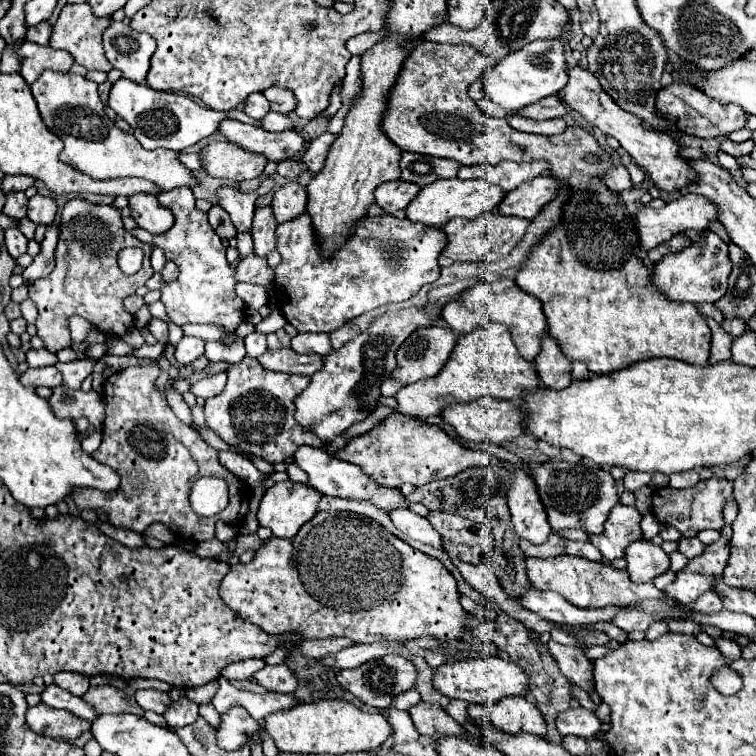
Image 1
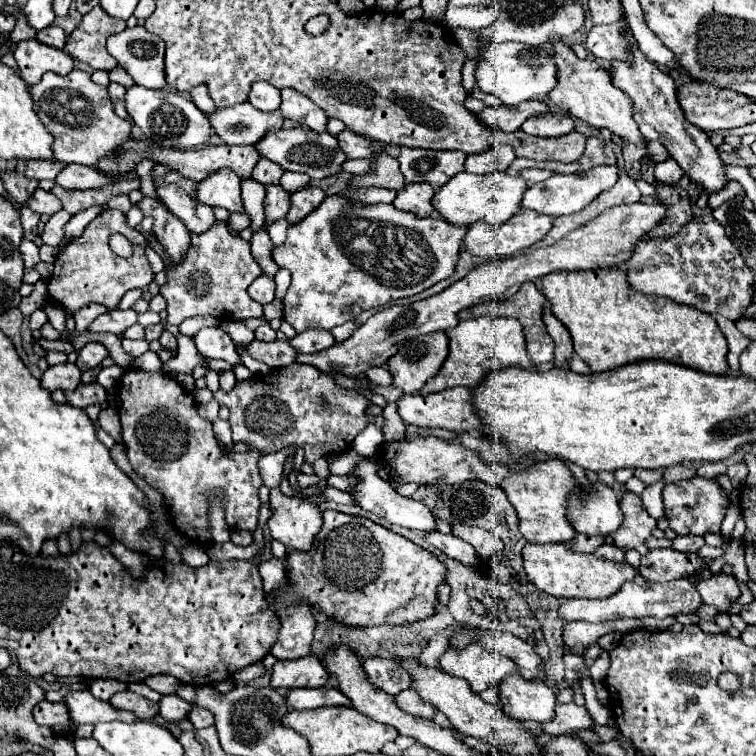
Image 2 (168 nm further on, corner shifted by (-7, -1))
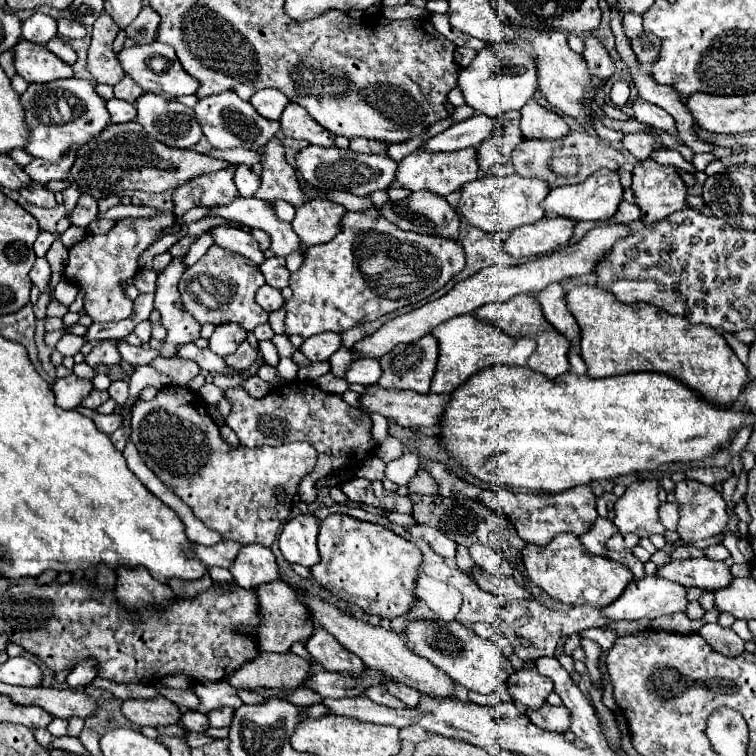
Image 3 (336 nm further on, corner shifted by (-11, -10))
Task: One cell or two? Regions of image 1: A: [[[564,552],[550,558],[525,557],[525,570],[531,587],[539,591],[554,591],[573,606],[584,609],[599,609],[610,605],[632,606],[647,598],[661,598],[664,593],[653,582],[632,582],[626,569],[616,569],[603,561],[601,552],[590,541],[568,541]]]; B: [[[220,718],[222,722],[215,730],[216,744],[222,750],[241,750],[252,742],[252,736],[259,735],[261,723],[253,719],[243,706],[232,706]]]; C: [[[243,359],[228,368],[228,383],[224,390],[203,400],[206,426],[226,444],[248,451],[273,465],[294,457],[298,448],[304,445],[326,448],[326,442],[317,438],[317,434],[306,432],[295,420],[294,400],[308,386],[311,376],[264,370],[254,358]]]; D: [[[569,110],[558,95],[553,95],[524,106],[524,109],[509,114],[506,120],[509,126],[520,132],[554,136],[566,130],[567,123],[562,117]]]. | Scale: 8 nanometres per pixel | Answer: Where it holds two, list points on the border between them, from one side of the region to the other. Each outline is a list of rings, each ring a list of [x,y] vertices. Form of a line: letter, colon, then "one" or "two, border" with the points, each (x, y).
A: two, border (565, 554), (584, 557), (602, 561)
B: one
C: one
D: two, border (514, 114), (539, 120), (551, 117), (561, 118)

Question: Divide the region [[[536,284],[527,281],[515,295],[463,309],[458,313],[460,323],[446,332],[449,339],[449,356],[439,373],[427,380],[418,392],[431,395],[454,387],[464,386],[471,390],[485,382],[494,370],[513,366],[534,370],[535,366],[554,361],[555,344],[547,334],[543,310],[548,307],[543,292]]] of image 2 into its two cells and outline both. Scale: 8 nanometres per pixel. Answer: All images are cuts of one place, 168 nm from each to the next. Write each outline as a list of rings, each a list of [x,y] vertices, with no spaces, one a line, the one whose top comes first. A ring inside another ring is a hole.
[[[527,281],[521,285],[521,288],[515,295],[507,299],[487,301],[480,303],[480,305],[463,309],[458,313],[458,319],[460,319],[460,321],[466,321],[467,319],[474,319],[481,316],[513,317],[523,326],[526,339],[526,351],[531,361],[533,361],[534,366],[552,362],[554,361],[555,344],[550,335],[547,334],[543,321],[543,310],[546,309],[548,305],[546,297],[543,296],[543,292],[537,289],[535,285],[534,282]]]
[[[481,316],[467,319],[456,324],[456,327],[446,332],[446,335],[449,339],[449,356],[439,373],[421,387],[419,395],[431,395],[459,386],[469,387],[472,390],[484,383],[494,370],[510,366],[524,370],[535,368],[526,351],[523,326],[513,317]]]

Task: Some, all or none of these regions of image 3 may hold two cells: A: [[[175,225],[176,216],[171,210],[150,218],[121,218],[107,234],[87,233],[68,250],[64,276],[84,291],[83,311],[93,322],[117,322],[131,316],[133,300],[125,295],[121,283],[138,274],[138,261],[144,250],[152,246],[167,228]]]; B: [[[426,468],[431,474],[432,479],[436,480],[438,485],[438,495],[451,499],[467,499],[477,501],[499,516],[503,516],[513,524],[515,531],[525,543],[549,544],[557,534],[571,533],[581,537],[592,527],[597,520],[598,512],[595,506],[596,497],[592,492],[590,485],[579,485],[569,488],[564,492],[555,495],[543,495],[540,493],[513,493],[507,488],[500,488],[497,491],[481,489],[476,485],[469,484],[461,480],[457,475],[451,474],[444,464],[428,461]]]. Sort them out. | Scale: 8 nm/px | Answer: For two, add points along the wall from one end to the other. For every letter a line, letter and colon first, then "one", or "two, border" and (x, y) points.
A: one
B: one

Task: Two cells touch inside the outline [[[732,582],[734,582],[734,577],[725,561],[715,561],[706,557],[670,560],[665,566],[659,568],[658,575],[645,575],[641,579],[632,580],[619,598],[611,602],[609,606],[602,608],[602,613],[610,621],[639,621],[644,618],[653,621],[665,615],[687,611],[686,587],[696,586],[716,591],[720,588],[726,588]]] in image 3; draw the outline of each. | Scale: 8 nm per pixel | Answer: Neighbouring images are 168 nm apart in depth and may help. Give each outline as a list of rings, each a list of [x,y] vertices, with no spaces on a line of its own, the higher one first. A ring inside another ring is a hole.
[[[706,557],[670,560],[659,568],[658,575],[686,587],[696,586],[714,591],[726,588],[734,582],[734,577],[725,561],[715,561]]]
[[[645,575],[641,579],[632,580],[619,598],[611,602],[609,606],[602,608],[602,613],[607,619],[610,619],[610,621],[639,621],[644,618],[648,621],[653,621],[665,615],[686,612],[688,600],[686,598],[685,589],[686,586],[679,584],[679,582],[666,580],[665,578],[659,577],[659,575]]]

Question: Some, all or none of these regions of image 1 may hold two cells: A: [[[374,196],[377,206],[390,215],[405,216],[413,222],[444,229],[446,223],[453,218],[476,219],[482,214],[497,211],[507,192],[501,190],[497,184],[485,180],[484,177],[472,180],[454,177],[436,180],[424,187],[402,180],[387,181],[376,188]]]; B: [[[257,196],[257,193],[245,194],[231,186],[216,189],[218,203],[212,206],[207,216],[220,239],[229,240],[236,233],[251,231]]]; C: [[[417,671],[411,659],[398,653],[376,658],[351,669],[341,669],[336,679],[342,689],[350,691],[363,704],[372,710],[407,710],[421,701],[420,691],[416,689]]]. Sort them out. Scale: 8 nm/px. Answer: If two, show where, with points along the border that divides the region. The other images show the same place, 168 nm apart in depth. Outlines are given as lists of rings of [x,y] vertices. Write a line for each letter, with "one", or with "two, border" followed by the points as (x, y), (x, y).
A: two, border (421, 187), (405, 207), (404, 215)
B: two, border (217, 205), (227, 213), (237, 232)
C: two, border (415, 688), (411, 687), (398, 693), (391, 700), (388, 706), (389, 709)

